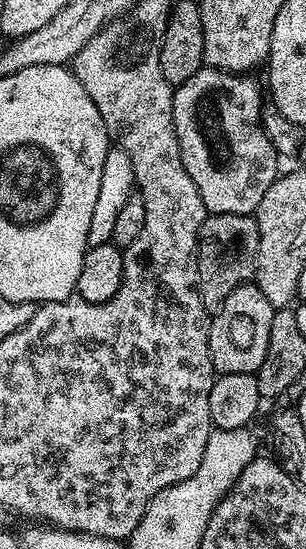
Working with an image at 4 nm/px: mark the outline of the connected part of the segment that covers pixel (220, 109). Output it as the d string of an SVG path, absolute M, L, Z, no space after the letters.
M203 67L196 71L196 75L192 75L192 79L174 90L174 126L180 143L180 155L188 175L192 175L192 183L196 183L200 191L200 199L204 199L207 214L253 214L260 199L264 199L264 191L268 191L268 187L272 187L272 183L280 175L278 152L262 129L264 89L252 78L250 75Z

